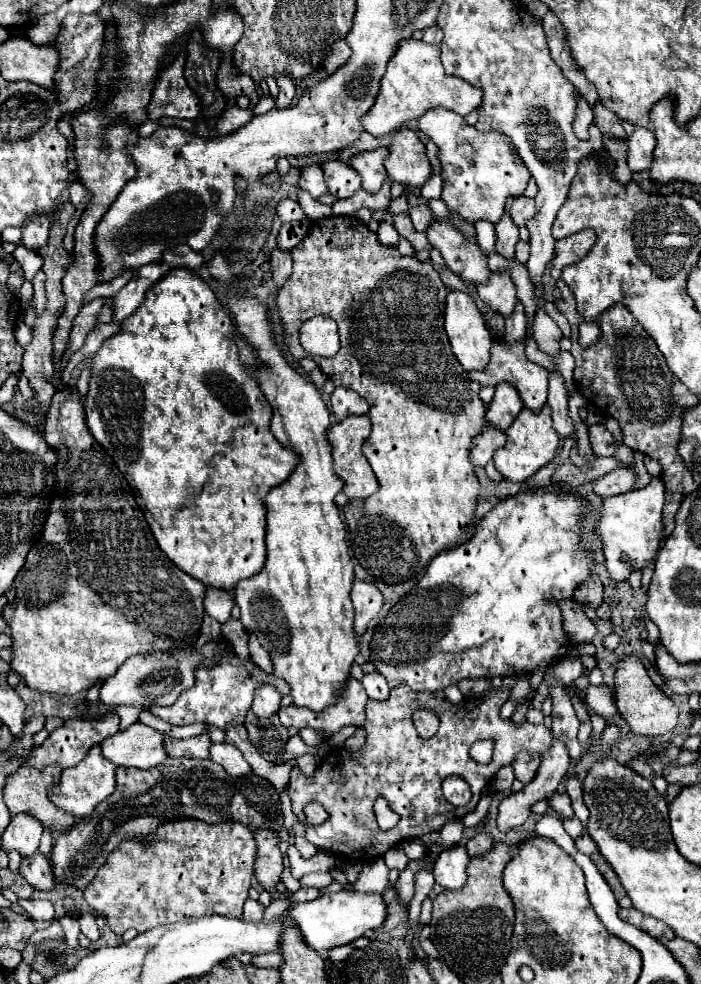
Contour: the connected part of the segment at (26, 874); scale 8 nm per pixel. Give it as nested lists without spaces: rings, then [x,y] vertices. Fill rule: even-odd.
[[[40,851],[34,853],[34,855],[30,855],[30,857],[22,857],[22,863],[18,867],[18,873],[34,889],[50,891],[54,887],[54,877],[52,877],[52,869],[48,865],[48,857],[44,857]]]

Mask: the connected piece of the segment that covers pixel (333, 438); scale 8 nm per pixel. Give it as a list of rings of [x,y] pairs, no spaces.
[[[352,415],[352,417],[346,417],[344,421],[336,423],[328,431],[328,441],[332,445],[332,459],[334,459],[334,473],[344,481],[344,493],[350,499],[364,499],[378,491],[378,479],[376,479],[370,463],[366,461],[366,457],[360,451],[362,443],[370,435],[370,429],[372,429],[372,425],[366,415]]]

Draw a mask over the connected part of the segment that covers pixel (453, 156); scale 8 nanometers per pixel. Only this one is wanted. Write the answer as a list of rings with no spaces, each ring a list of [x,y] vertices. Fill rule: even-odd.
[[[436,107],[424,113],[424,117],[418,121],[418,127],[438,145],[438,159],[442,165],[444,181],[442,201],[470,223],[476,223],[478,219],[498,223],[504,215],[506,199],[522,195],[530,181],[530,171],[508,137],[492,131],[480,133],[478,129],[470,127],[458,113],[452,113],[444,107]]]

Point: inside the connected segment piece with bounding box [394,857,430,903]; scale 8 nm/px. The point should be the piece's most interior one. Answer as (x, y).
(405, 887)

